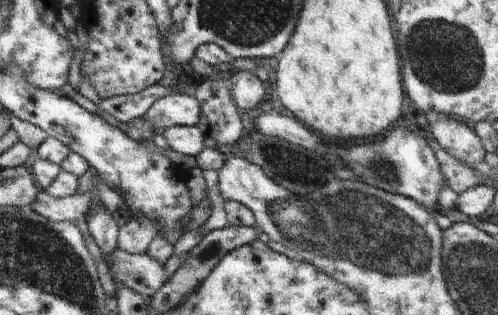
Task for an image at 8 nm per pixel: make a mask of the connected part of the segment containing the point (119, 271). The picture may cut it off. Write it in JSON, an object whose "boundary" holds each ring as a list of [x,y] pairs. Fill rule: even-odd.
{"boundary":[[[115,250],[111,254],[111,276],[123,288],[131,288],[139,296],[145,292],[157,292],[169,276],[165,276],[163,262],[151,258],[151,254],[129,254],[123,250]]]}

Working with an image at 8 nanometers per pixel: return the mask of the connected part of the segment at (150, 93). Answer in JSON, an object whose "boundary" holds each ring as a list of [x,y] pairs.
{"boundary":[[[151,84],[135,94],[119,94],[119,96],[111,96],[111,98],[103,98],[99,104],[97,104],[97,110],[101,112],[107,112],[109,116],[113,116],[117,122],[123,122],[123,124],[129,124],[137,118],[141,118],[153,102],[157,102],[159,98],[165,98],[165,96],[171,96],[173,90],[165,88],[165,86],[159,86],[159,84]]]}

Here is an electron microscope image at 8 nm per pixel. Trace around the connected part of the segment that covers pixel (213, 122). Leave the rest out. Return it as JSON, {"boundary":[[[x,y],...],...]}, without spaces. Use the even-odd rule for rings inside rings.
{"boundary":[[[201,78],[201,84],[195,88],[193,96],[201,108],[201,118],[197,128],[215,140],[215,144],[235,144],[241,138],[241,112],[235,106],[231,92],[221,78]]]}

